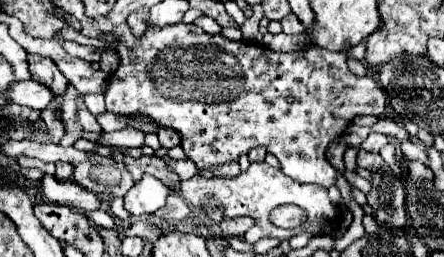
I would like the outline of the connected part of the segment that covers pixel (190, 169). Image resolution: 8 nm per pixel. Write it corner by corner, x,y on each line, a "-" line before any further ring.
172,159
172,161
168,161
168,167
172,171
176,171
180,175
180,179
190,179
190,177
194,177
198,173
198,167
194,165
192,159
180,159
180,161

